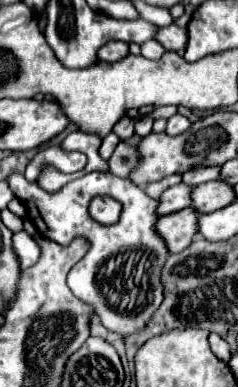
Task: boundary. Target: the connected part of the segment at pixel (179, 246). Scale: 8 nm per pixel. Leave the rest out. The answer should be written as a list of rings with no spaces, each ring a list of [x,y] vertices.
[[[183,208],[183,212],[161,216],[161,220],[157,222],[157,232],[165,236],[171,254],[177,254],[191,244],[193,236],[199,232],[197,216],[199,214],[193,208]]]

